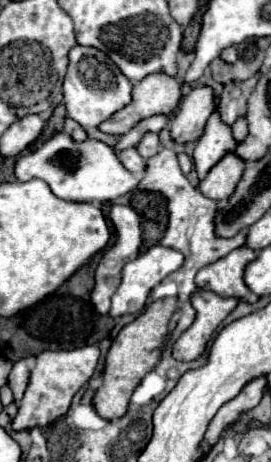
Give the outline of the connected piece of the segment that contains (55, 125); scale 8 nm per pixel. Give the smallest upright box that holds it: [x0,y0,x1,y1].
[30,103,67,151]

